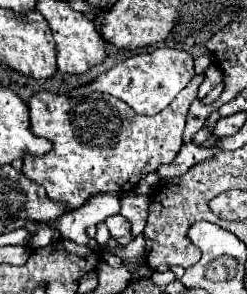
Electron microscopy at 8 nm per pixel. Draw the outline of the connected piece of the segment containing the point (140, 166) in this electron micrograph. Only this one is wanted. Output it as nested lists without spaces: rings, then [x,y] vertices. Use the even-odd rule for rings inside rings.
[[[195,75],[175,101],[155,117],[137,115],[127,103],[111,95],[71,97],[67,93],[39,91],[27,103],[31,111],[31,131],[51,139],[55,147],[43,157],[25,157],[23,173],[43,185],[51,199],[69,203],[75,209],[95,191],[133,191],[139,179],[153,173],[159,165],[171,163],[179,153],[185,117],[201,83],[203,75]]]

